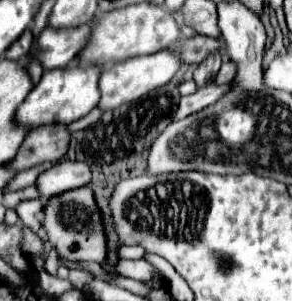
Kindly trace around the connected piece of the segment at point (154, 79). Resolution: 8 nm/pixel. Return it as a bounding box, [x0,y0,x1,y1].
[97,51,181,111]

